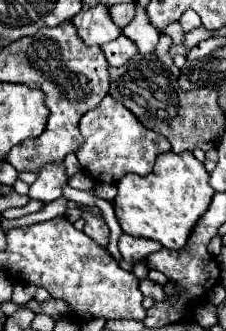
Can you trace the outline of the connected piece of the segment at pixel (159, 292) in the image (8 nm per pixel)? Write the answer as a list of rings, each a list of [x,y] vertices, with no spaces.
[[[149,279],[141,281],[141,283],[139,283],[139,289],[141,289],[141,293],[143,293],[145,297],[151,297],[151,299],[153,299],[153,301],[157,301],[157,303],[167,299],[167,293],[163,291],[163,285],[153,283],[153,281],[149,281]]]

